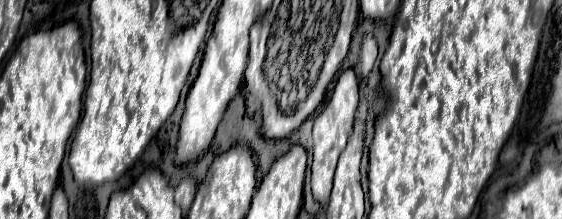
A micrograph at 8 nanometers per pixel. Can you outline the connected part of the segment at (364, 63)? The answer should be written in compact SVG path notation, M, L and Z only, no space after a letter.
M367 34L363 40L363 48L361 48L361 72L363 74L369 74L375 58L377 58L377 42L373 40L373 36Z

